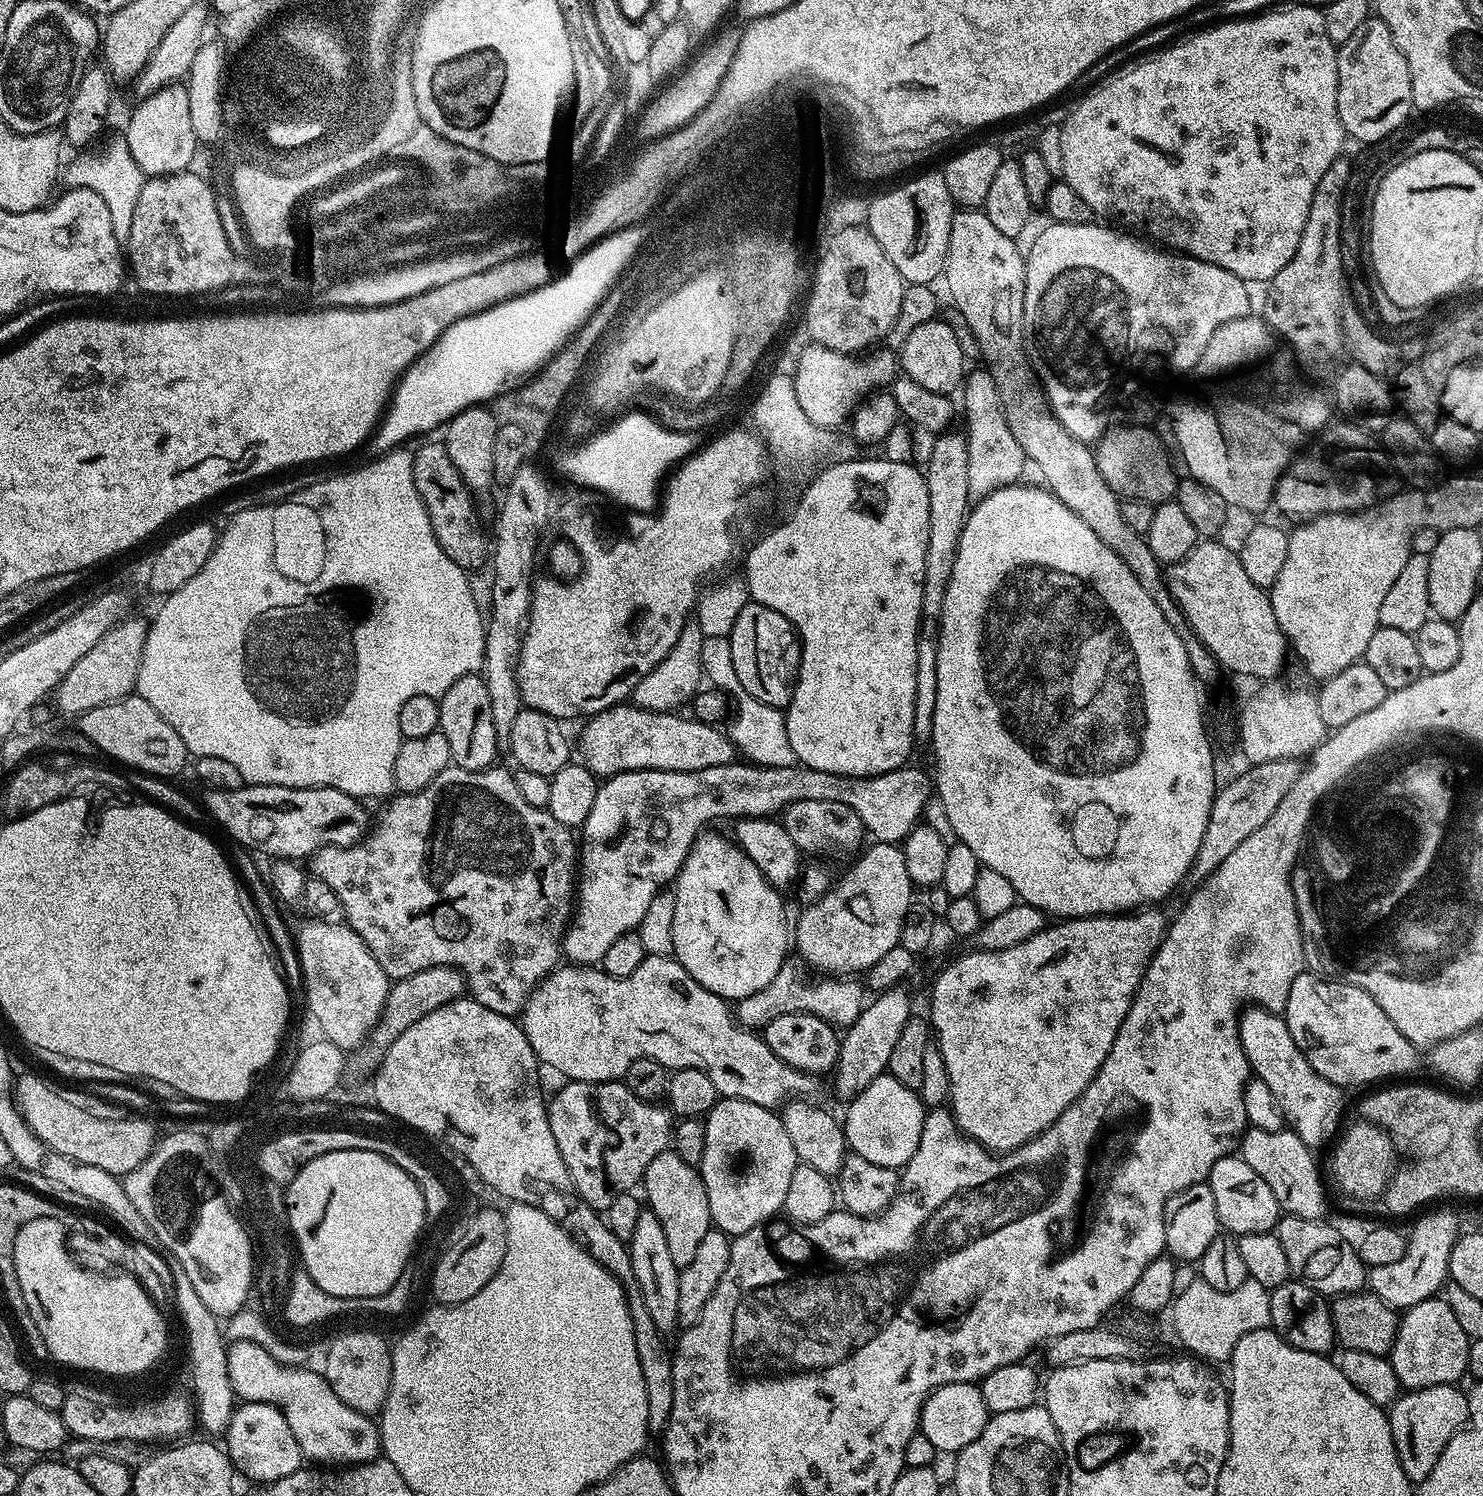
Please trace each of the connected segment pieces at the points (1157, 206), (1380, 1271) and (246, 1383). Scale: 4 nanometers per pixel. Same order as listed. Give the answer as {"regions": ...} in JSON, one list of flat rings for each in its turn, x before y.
{"regions":[[[1303,2,1297,3,1297,8,1280,8,1277,12,1274,11,1265,10,1247,18,1225,19,1223,22,1218,22,1222,24,1216,24,1213,28,1205,27,1200,30,1205,30,1205,32,1190,37,1185,44,1172,42,1151,54,1141,55,1135,62,1105,76,1095,87,1085,91,1079,97,1081,100,1073,106,1072,113,1059,125,1062,144,1062,170,1064,171,1062,178,1072,187,1074,194,1078,194,1078,198,1082,198,1082,202,1086,202,1086,206,1090,206,1092,213,1097,217,1105,216,1105,218,1100,218,1119,226,1121,229,1131,230,1157,245,1167,246,1183,255,1198,258,1202,262,1210,262,1210,266,1222,266,1222,270,1230,270,1230,274,1234,274,1246,282,1253,282,1252,280,1270,281,1274,278,1274,274,1278,274,1278,270,1282,270,1282,266,1286,266,1286,262,1290,262,1290,258,1294,258,1294,250,1298,250,1298,238,1306,226,1306,214,1310,214,1310,202,1314,198,1314,190,1318,186,1318,182,1322,182,1322,174,1326,174,1326,170,1330,170,1330,166,1335,160,1341,159,1343,152,1340,151,1344,148,1344,140,1346,141,1342,118,1338,118,1338,90,1336,89,1338,86,1338,62,1336,61,1338,48,1326,34,1323,11,1319,7,1312,7]],[[1428,1212,1412,1228,1407,1237,1405,1256,1381,1268,1368,1268,1366,1281,1370,1292,1395,1310,1407,1310,1437,1295,1444,1280,1449,1279,1450,1250,1462,1234,1461,1217,1452,1212]],[[249,1340,229,1343,227,1366,237,1399,245,1403,272,1404,278,1408,293,1431,305,1459,324,1462,326,1466,355,1466,377,1459,381,1451,377,1423,367,1413,346,1406,329,1386,323,1373,314,1372,308,1366,279,1363,268,1351]]]}

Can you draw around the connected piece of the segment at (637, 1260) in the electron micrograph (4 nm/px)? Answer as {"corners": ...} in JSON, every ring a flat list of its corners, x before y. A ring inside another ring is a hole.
{"corners":[[651,1210,641,1211,633,1236,626,1243,630,1262,634,1266,634,1280,642,1290,642,1302,646,1302,650,1318,654,1318,654,1326,658,1326,662,1333,675,1333,680,1324,680,1269,670,1254,662,1222]]}

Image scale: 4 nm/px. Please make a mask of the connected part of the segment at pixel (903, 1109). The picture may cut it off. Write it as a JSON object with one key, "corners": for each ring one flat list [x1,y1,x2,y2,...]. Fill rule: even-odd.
{"corners":[[880,1075,847,1105,848,1113,842,1116,844,1138,855,1155,874,1162,874,1166,903,1169,914,1158,918,1142,922,1138,922,1126,926,1107,917,1089,902,1086,898,1078]]}

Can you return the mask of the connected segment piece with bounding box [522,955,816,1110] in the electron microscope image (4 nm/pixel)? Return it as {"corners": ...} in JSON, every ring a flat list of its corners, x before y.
{"corners":[[645,955,642,966,638,966,638,970,634,970,634,974,630,974,626,978,614,978,596,966,564,967,557,967,556,971,550,973,546,979,540,982,539,988,534,989,528,995,528,1000,524,1003,524,1011,522,1013,522,1027,526,1038,530,1042,530,1046,534,1050,536,1059,540,1061,541,1065,548,1067,549,1064,554,1071,561,1072,564,1078,568,1080,581,1080,591,1084,620,1080,626,1074,626,1070,630,1070,630,1062,638,1062,638,1058,654,1058,654,1062,662,1062,662,1066,669,1070,677,1068,697,1068,702,1070,706,1074,706,1078,710,1078,710,1082,714,1082,714,1090,717,1094,725,1100,754,1102,758,1106,773,1110,779,1109,793,1098,811,1097,811,1092,816,1088,815,1082,812,1081,815,1079,809,1073,794,1070,786,1062,782,1062,782,1058,778,1058,778,1054,774,1054,774,1050,770,1050,770,1046,766,1046,763,1035,757,1034,753,1029,744,1028,739,1024,729,1001,723,1000,718,994,714,994,710,990,703,988,698,982,694,982,694,978,690,978,690,974,686,969,672,956]]}

